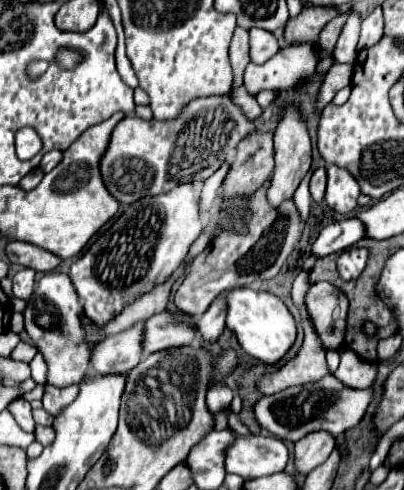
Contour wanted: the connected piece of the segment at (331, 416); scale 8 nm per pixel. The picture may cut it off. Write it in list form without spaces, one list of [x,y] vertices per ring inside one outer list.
[[[327,375],[319,381],[307,383],[301,387],[289,387],[289,389],[283,389],[281,393],[259,397],[253,405],[253,413],[257,423],[263,429],[267,429],[279,439],[287,439],[295,443],[307,433],[321,431],[321,429],[329,431],[333,437],[339,437],[341,433],[345,433],[347,429],[355,427],[361,421],[367,405],[371,403],[371,397],[373,397],[371,389],[363,389],[363,391],[349,389],[341,381],[337,381],[333,375]]]

